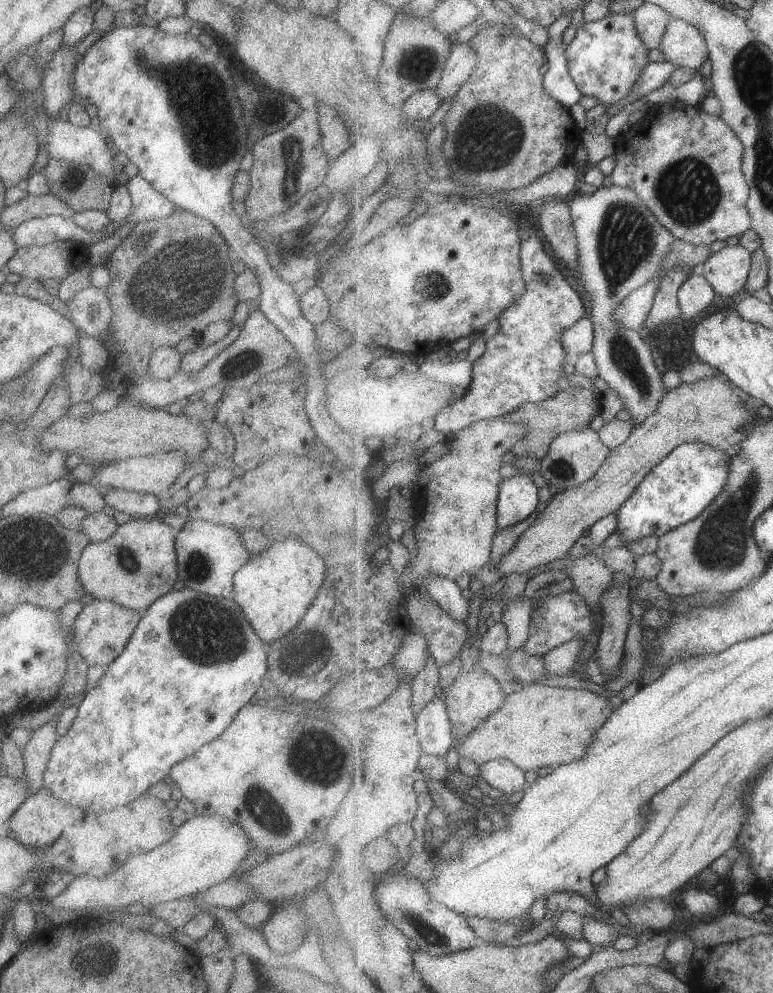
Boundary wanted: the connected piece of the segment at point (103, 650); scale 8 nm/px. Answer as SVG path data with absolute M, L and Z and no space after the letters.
M93 599L91 604L83 606L73 622L77 651L87 666L96 664L106 668L121 652L137 627L144 610L135 611L106 599Z

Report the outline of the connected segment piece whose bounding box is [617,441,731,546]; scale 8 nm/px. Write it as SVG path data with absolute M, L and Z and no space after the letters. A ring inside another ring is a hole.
M689 441L676 447L652 469L617 511L617 532L623 545L633 545L651 536L659 538L700 516L728 483L730 460L719 448L700 441Z

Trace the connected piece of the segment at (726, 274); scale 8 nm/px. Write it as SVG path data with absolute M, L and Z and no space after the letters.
M737 244L725 246L701 266L707 281L713 286L719 301L729 301L745 289L752 270L752 253Z

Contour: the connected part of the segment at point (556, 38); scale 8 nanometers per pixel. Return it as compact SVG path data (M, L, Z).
M564 15L548 29L549 42L543 43L549 68L544 74L544 90L565 107L575 106L582 97L578 85L571 77L563 46L563 32L571 24L571 15Z

